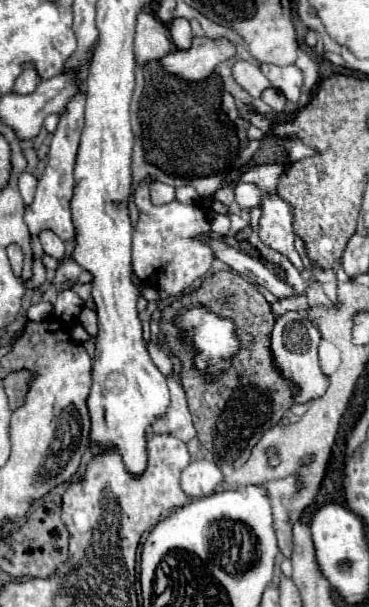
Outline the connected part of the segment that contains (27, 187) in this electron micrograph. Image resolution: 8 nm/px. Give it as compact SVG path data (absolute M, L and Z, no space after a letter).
M22 173L22 175L20 175L20 181L18 181L18 187L20 187L20 193L22 193L22 199L24 199L24 203L26 203L26 205L30 205L30 203L32 203L32 199L34 199L34 191L36 191L36 183L38 183L38 179L36 179L34 175L30 175L30 173Z

